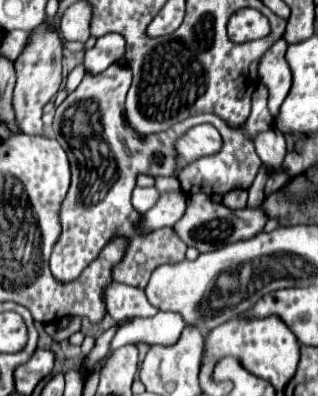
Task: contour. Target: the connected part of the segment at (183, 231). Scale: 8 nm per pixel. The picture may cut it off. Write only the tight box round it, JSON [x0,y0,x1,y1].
[173,194,269,252]

